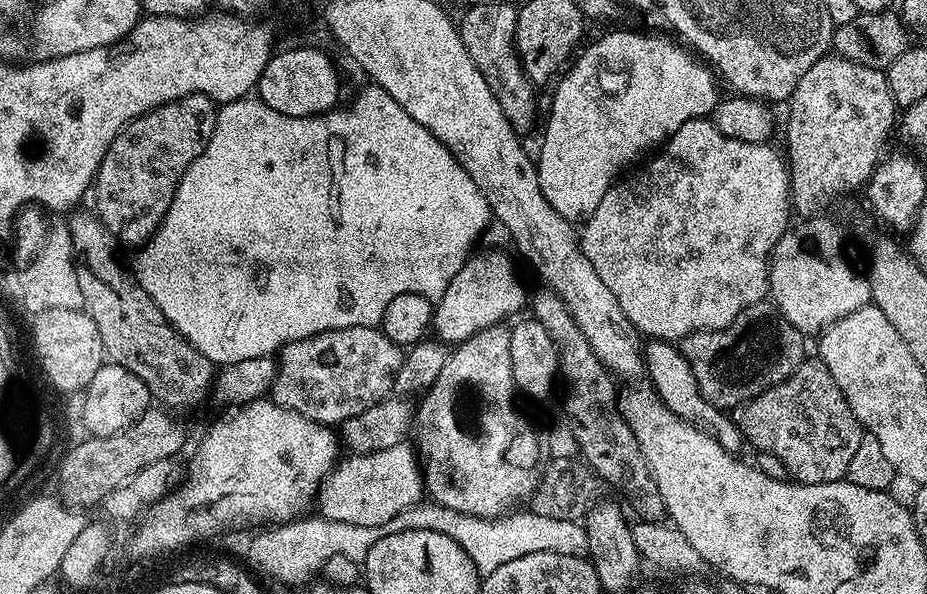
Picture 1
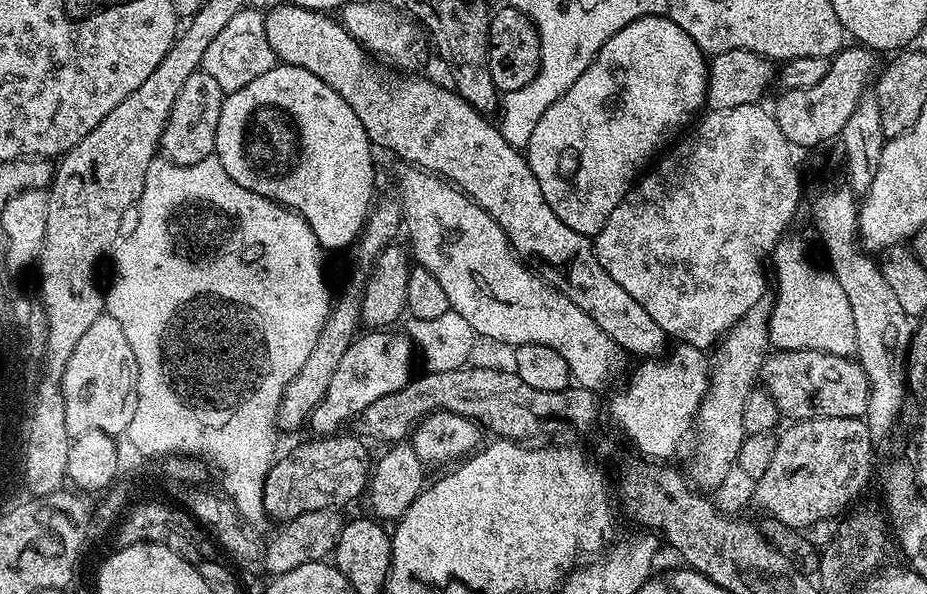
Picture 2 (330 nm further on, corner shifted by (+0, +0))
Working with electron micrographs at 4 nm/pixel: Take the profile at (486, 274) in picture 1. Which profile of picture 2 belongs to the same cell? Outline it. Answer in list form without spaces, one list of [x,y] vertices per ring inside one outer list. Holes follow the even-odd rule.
[[[368,330],[357,335],[352,345],[342,354],[342,362],[338,362],[338,370],[334,370],[334,378],[330,382],[330,390],[326,390],[326,398],[318,402],[312,411],[310,427],[316,436],[331,436],[339,433],[344,423],[355,421],[370,402],[378,402],[386,394],[394,394],[408,385],[413,379],[412,352],[414,344],[407,335],[392,332],[396,330]]]

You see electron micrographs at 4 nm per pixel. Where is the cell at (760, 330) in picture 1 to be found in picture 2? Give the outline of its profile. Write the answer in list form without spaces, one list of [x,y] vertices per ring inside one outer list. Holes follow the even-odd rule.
[[[813,348],[769,351],[760,371],[759,383],[789,421],[814,418],[867,417],[870,386],[862,366],[855,359],[819,352]]]

